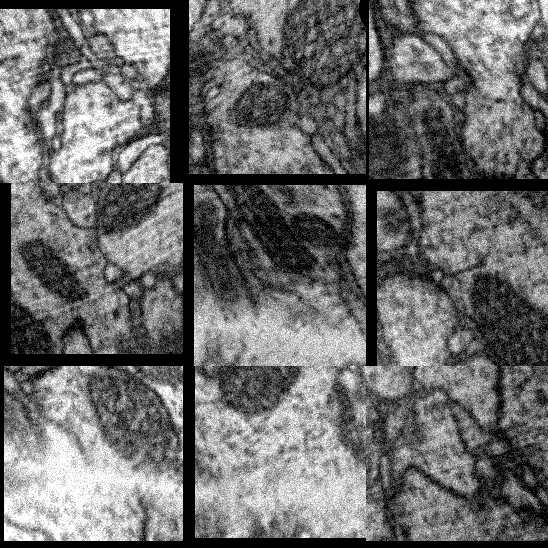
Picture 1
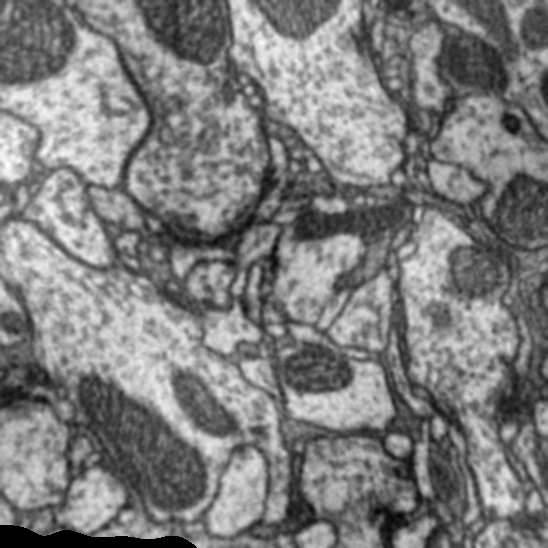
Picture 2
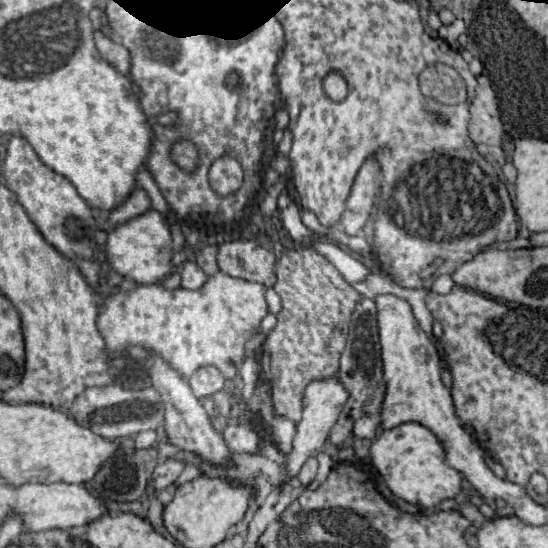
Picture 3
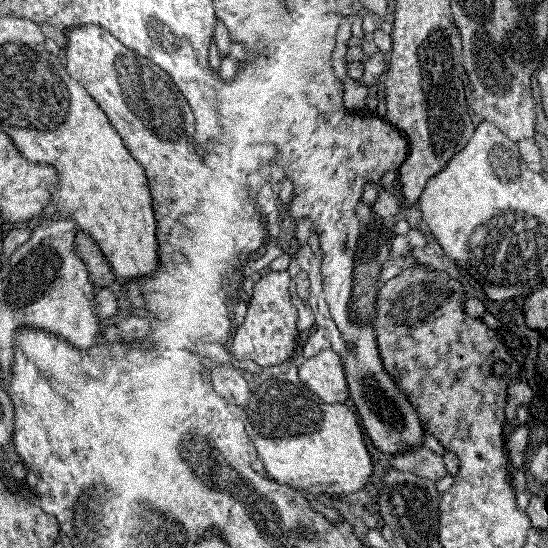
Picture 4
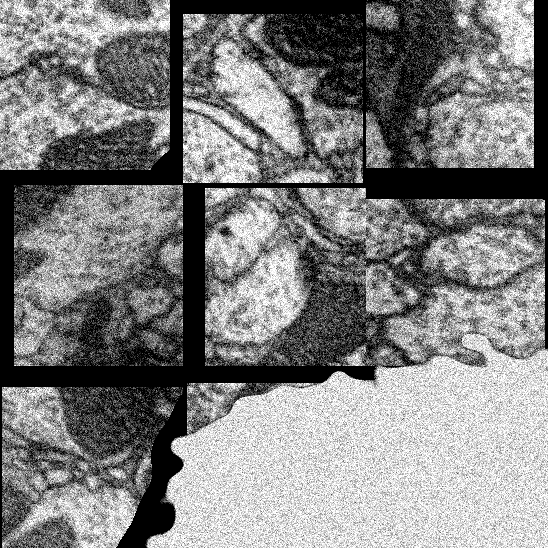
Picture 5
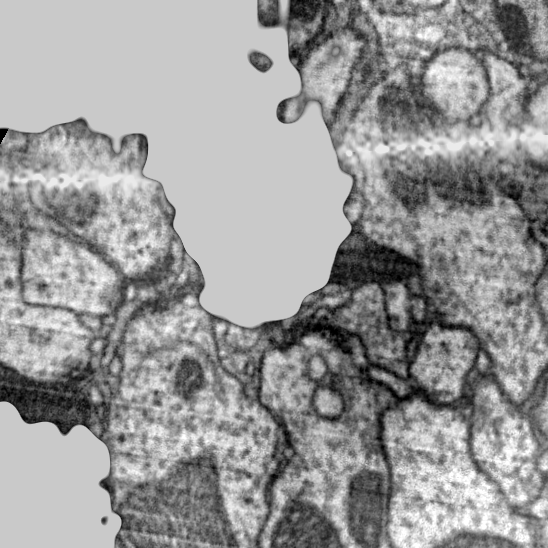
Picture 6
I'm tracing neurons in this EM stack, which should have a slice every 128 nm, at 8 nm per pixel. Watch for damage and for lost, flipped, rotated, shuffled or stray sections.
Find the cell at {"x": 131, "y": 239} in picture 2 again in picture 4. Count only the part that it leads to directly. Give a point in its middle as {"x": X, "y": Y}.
{"x": 105, "y": 306}

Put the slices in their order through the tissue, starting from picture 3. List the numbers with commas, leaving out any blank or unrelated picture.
3, 6, 5, 2, 1, 4

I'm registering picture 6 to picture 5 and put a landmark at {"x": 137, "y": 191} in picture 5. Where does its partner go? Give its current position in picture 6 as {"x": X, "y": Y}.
{"x": 493, "y": 261}

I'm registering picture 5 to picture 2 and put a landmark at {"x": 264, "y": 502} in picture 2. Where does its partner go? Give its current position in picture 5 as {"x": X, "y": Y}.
{"x": 214, "y": 85}

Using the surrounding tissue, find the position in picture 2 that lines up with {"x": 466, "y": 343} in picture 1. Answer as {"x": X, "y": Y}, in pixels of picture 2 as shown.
{"x": 72, "y": 466}

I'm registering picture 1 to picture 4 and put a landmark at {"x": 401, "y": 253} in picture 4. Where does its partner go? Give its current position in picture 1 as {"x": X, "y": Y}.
{"x": 230, "y": 67}

